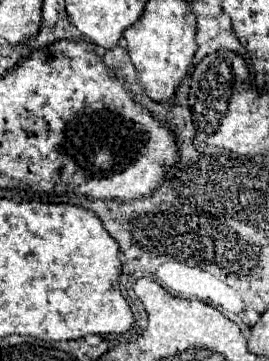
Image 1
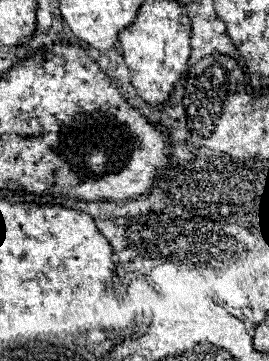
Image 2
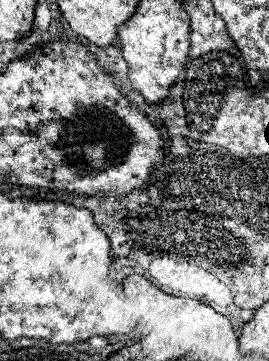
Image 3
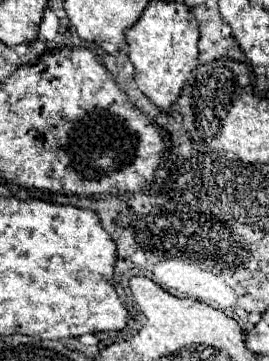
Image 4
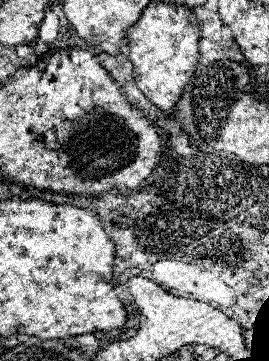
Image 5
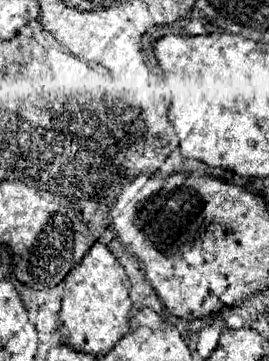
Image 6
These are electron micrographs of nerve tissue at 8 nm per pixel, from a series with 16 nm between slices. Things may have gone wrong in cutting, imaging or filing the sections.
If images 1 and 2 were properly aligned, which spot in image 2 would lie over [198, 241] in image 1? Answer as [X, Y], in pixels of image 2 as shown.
[192, 243]

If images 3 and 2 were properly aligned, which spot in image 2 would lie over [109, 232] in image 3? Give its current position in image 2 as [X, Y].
[110, 237]

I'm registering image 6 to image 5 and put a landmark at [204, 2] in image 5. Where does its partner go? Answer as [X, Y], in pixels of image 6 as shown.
[50, 350]

